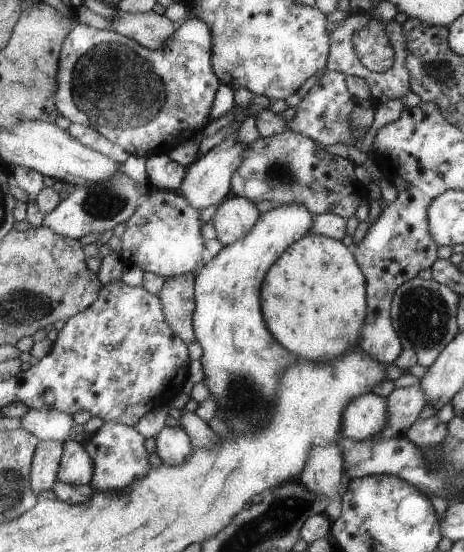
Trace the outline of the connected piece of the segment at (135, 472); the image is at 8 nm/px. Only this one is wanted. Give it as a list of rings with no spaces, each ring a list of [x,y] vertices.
[[[103,422],[102,427],[84,445],[95,461],[95,472],[90,484],[96,492],[113,492],[127,488],[148,475],[152,469],[150,453],[146,449],[146,437],[134,426],[120,422]]]

